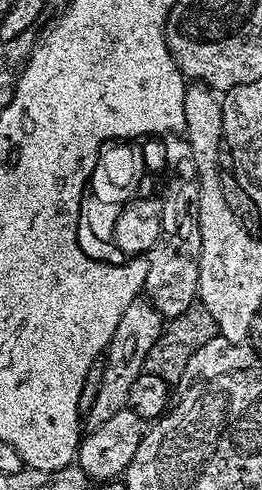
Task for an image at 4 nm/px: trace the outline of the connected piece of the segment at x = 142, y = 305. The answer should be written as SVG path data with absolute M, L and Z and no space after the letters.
M136 299L126 308L109 345L104 350L106 365L101 366L102 382L98 393L89 402L90 410L88 410L88 405L84 413L86 433L96 431L96 427L108 423L108 419L112 419L112 415L116 415L116 411L127 408L128 393L132 391L132 383L136 383L138 376L144 372L148 351L152 351L152 343L156 343L156 339L160 339L163 328L162 313L148 299Z

